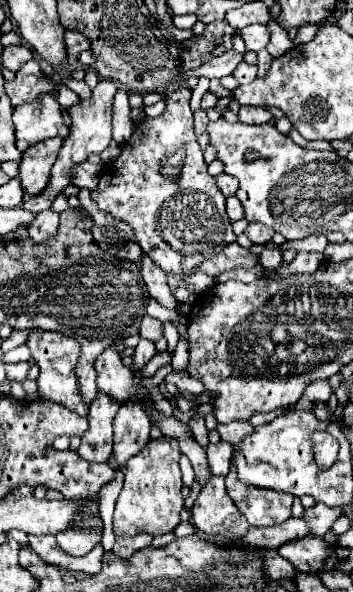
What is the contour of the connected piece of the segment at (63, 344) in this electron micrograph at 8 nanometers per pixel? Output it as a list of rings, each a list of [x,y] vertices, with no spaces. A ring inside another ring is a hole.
[[[34,329],[31,331],[26,345],[31,350],[31,356],[35,358],[37,366],[41,368],[41,374],[37,378],[37,386],[39,386],[39,396],[51,402],[59,402],[65,408],[77,412],[79,416],[87,418],[89,414],[89,406],[83,402],[81,392],[79,392],[79,382],[75,376],[75,364],[79,358],[79,344],[75,338],[69,338],[61,332],[42,331]]]

